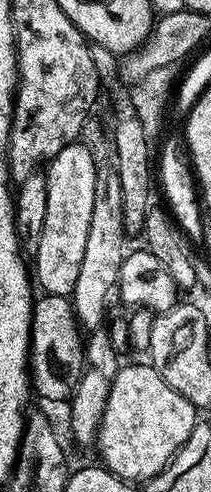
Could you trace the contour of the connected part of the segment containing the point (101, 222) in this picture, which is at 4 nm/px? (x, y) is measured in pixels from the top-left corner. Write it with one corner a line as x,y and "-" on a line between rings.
116,179
103,186
94,199
94,215
90,215
90,235
86,235
86,251
82,254
82,267
70,298
72,311
84,331
101,328
105,324
104,312
108,309
108,296
117,288
122,263
130,252
130,238
124,233
122,191

